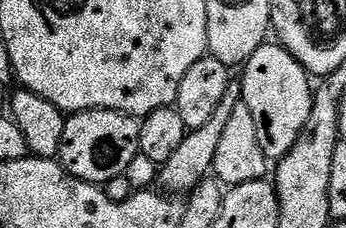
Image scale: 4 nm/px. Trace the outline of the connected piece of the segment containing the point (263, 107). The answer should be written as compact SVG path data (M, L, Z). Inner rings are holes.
M264 44L256 48L246 65L241 67L240 74L242 105L252 112L256 136L260 139L264 156L268 160L288 156L288 152L292 152L292 144L296 144L300 132L304 132L304 124L308 124L308 116L312 113L314 90L311 75L283 46L277 44Z

